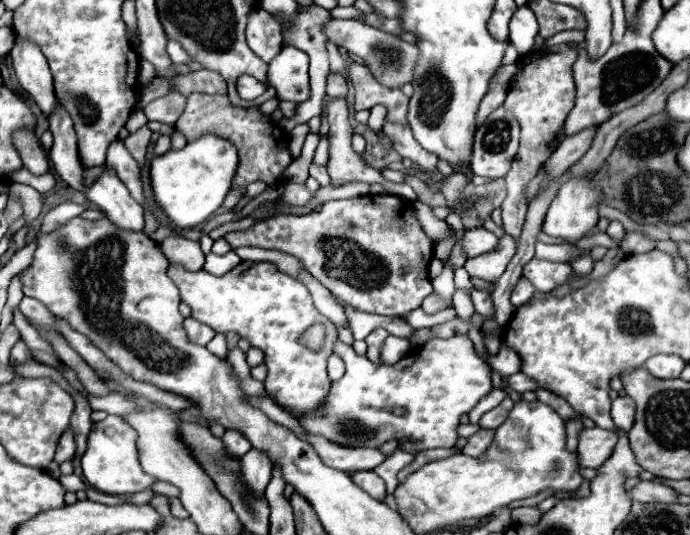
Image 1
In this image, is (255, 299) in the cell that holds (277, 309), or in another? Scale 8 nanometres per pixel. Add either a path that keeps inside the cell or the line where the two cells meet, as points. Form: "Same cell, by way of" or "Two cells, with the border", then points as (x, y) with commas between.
Same cell, by way of (260, 316)

